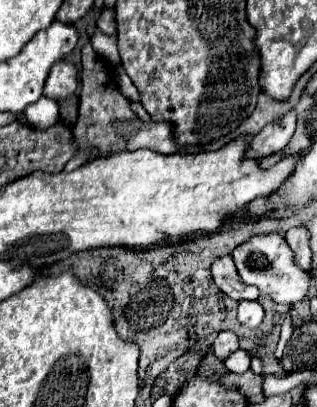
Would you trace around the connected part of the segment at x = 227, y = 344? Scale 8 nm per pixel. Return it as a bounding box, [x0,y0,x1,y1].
[211,332,239,360]

